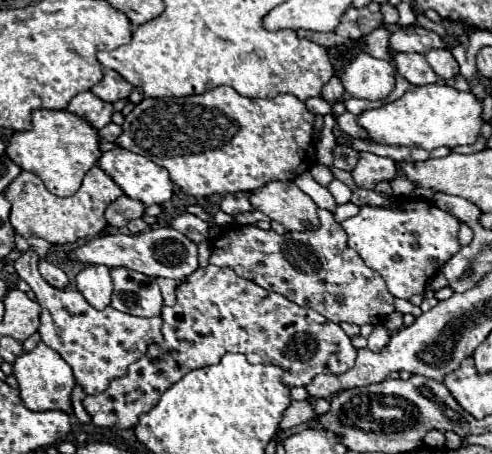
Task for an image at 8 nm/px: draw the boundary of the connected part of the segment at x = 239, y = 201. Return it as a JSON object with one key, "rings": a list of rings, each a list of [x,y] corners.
{"rings":[[[231,193],[231,195],[225,195],[223,203],[221,203],[221,211],[229,213],[229,215],[239,215],[239,213],[245,213],[245,211],[251,211],[251,203],[247,201],[247,193]]]}

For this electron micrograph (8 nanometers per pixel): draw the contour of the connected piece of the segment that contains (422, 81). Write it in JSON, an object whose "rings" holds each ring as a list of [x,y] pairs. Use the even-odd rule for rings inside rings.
{"rings":[[[397,53],[395,61],[397,61],[397,71],[411,85],[419,87],[419,85],[429,85],[429,83],[439,81],[435,71],[429,67],[425,55],[421,55],[421,53]]]}

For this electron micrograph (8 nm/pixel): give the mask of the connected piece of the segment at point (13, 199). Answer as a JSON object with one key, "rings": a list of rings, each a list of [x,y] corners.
{"rings":[[[93,167],[85,175],[81,189],[71,197],[57,197],[49,193],[43,181],[31,171],[23,171],[23,175],[11,181],[11,187],[5,191],[5,197],[11,203],[11,225],[15,231],[23,237],[41,237],[53,245],[75,243],[77,239],[99,235],[107,225],[105,209],[121,195],[121,187],[99,167]]]}

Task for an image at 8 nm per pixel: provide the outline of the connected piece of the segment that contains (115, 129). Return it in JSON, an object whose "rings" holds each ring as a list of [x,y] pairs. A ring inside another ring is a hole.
{"rings":[[[111,122],[109,125],[99,130],[98,137],[103,142],[114,142],[121,133],[122,127]]]}

